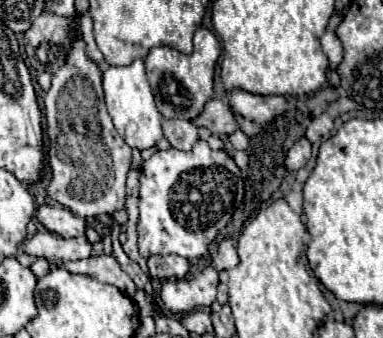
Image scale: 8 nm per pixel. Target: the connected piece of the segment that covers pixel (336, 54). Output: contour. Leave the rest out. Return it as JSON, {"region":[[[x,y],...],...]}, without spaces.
{"region":[[[327,30],[327,32],[321,36],[321,48],[323,48],[323,52],[325,52],[327,58],[329,58],[329,66],[331,66],[331,84],[333,84],[335,88],[339,88],[337,66],[339,66],[339,62],[343,60],[343,44],[341,44],[341,40],[337,38],[335,30]]]}

